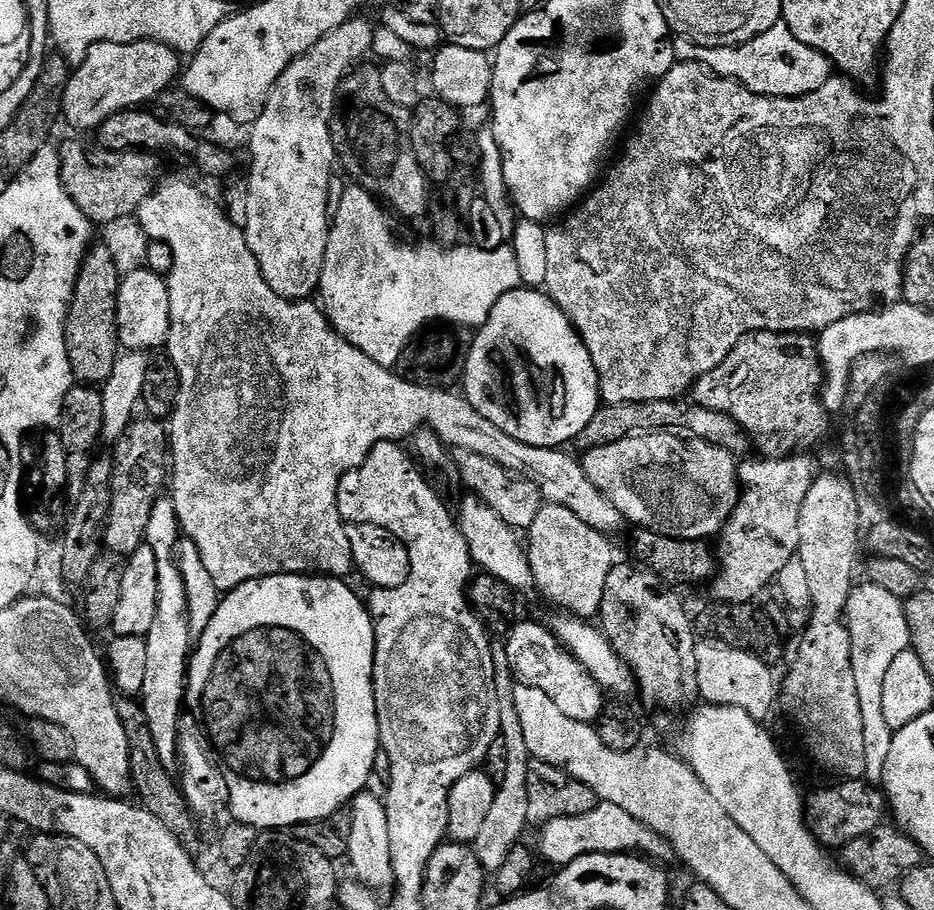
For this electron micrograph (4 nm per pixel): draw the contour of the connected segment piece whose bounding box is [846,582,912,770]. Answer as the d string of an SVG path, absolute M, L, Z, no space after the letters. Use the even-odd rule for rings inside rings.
M874 582L867 583L853 587L846 609L846 623L853 637L854 663L860 683L864 724L867 726L868 766L869 769L880 770L887 765L894 735L884 717L884 679L890 670L890 662L894 662L898 654L909 651L912 631L908 628L908 615L904 612L905 601Z

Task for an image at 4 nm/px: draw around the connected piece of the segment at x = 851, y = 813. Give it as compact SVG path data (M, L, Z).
M867 779L836 782L833 788L820 788L806 800L806 812L821 841L829 845L846 846L852 840L870 834L885 823L884 815L889 815L890 805L887 795L879 787L868 784Z

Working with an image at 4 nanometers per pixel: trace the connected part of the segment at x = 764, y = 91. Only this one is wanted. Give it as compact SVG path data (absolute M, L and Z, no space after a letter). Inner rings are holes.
M784 22L766 30L766 34L747 40L745 44L739 46L696 44L688 44L682 48L683 55L695 60L697 64L712 68L720 76L740 81L751 92L763 96L808 96L834 76L832 61L817 48L806 46L806 42L799 40Z

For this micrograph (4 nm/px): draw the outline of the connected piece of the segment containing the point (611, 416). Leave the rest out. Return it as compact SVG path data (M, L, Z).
M686 398L654 399L653 402L606 404L596 412L590 425L576 439L581 451L588 451L598 446L610 445L622 438L652 431L675 431L691 434L697 439L717 444L720 447L733 447L733 442L740 433L740 426L732 416L725 412L710 410L695 401Z

